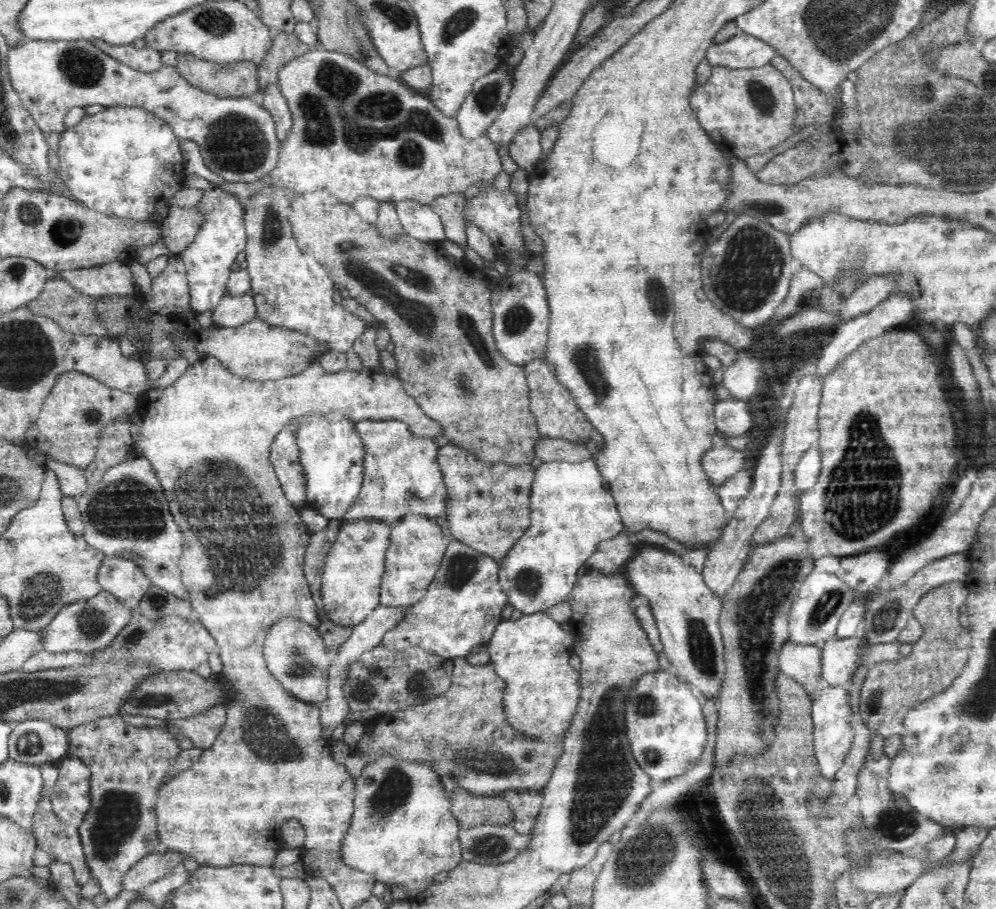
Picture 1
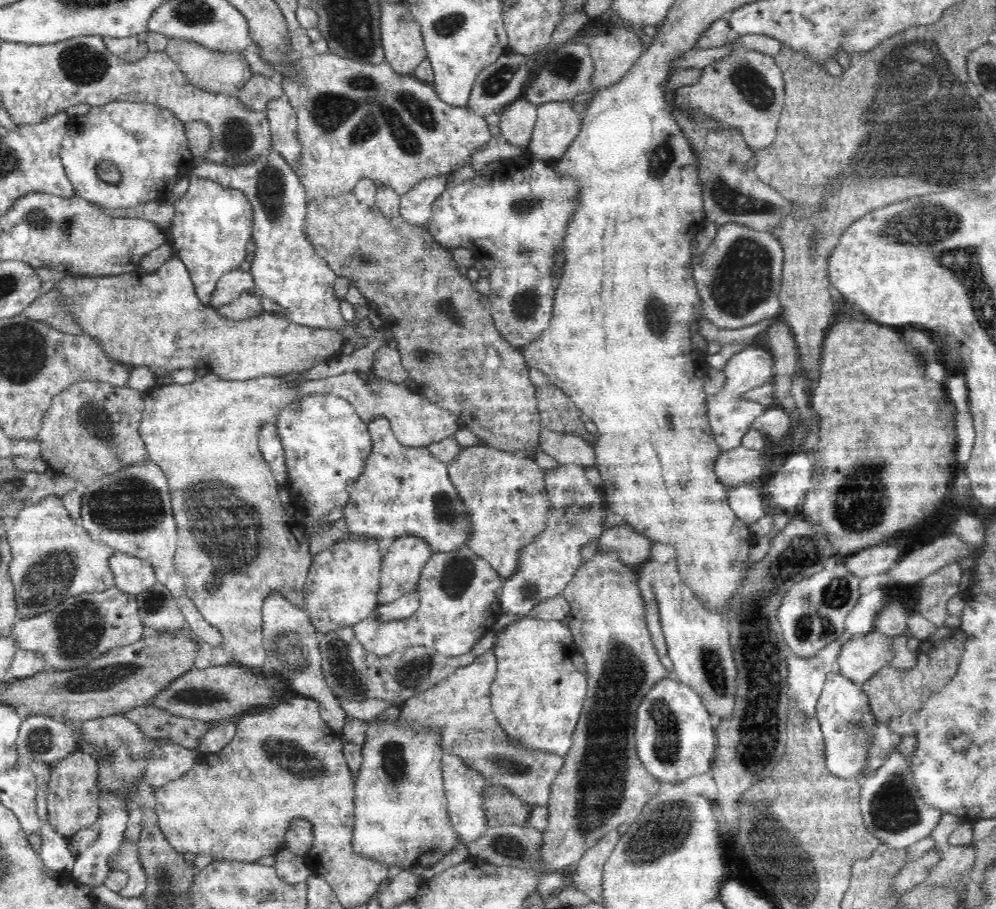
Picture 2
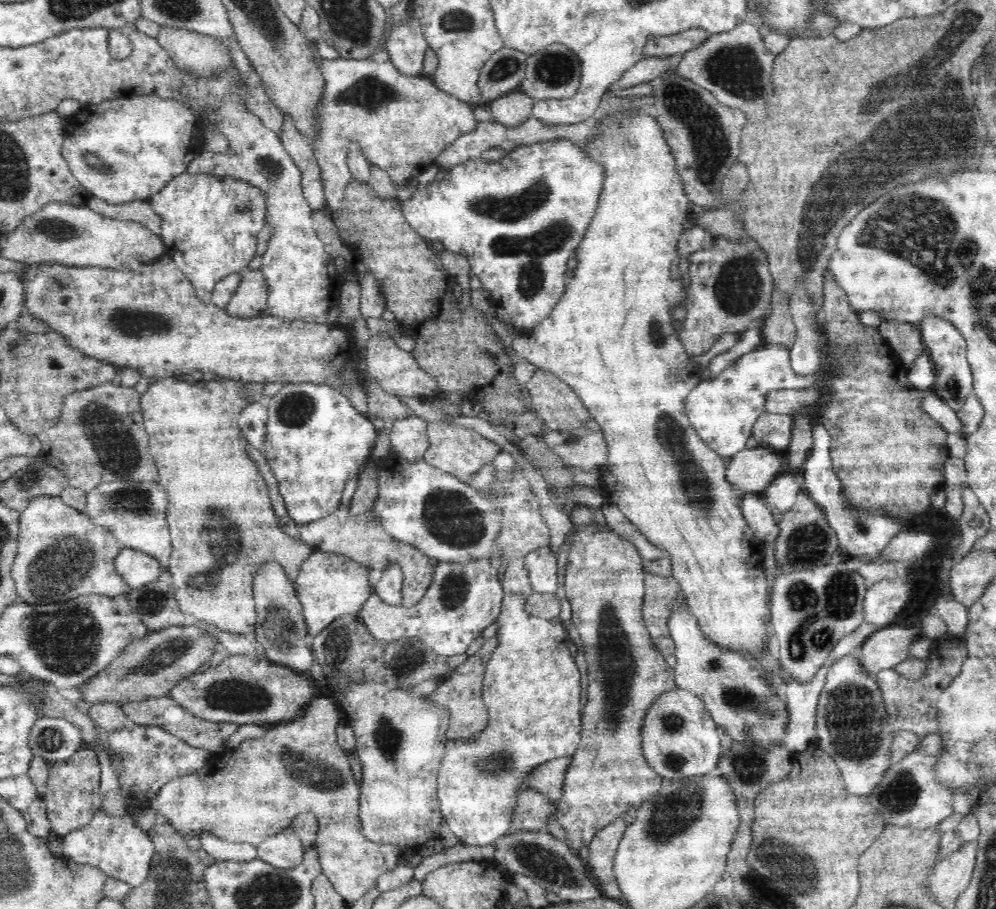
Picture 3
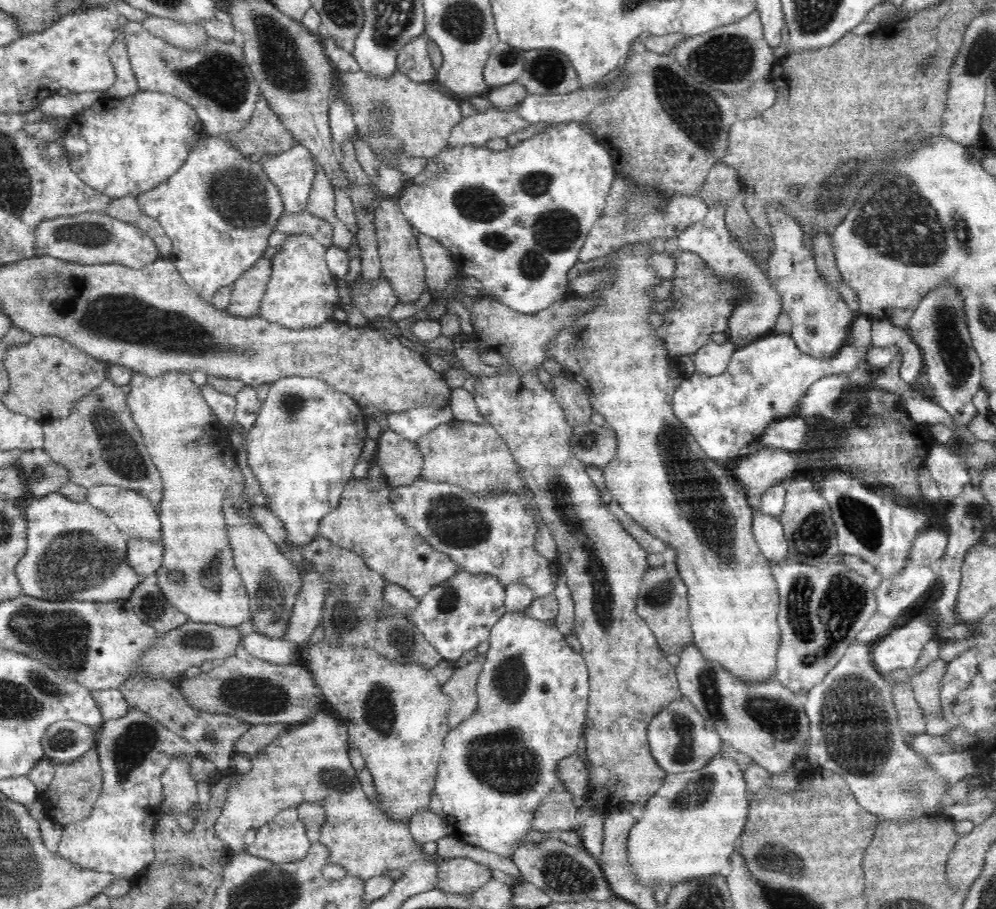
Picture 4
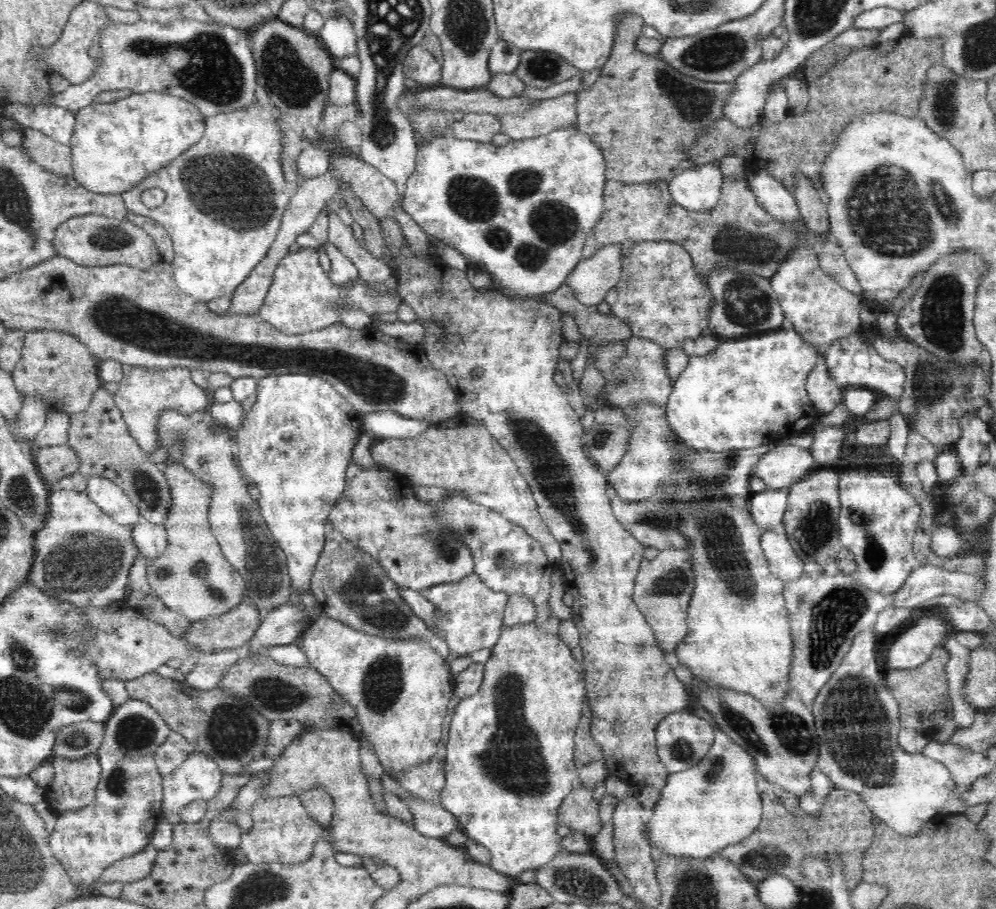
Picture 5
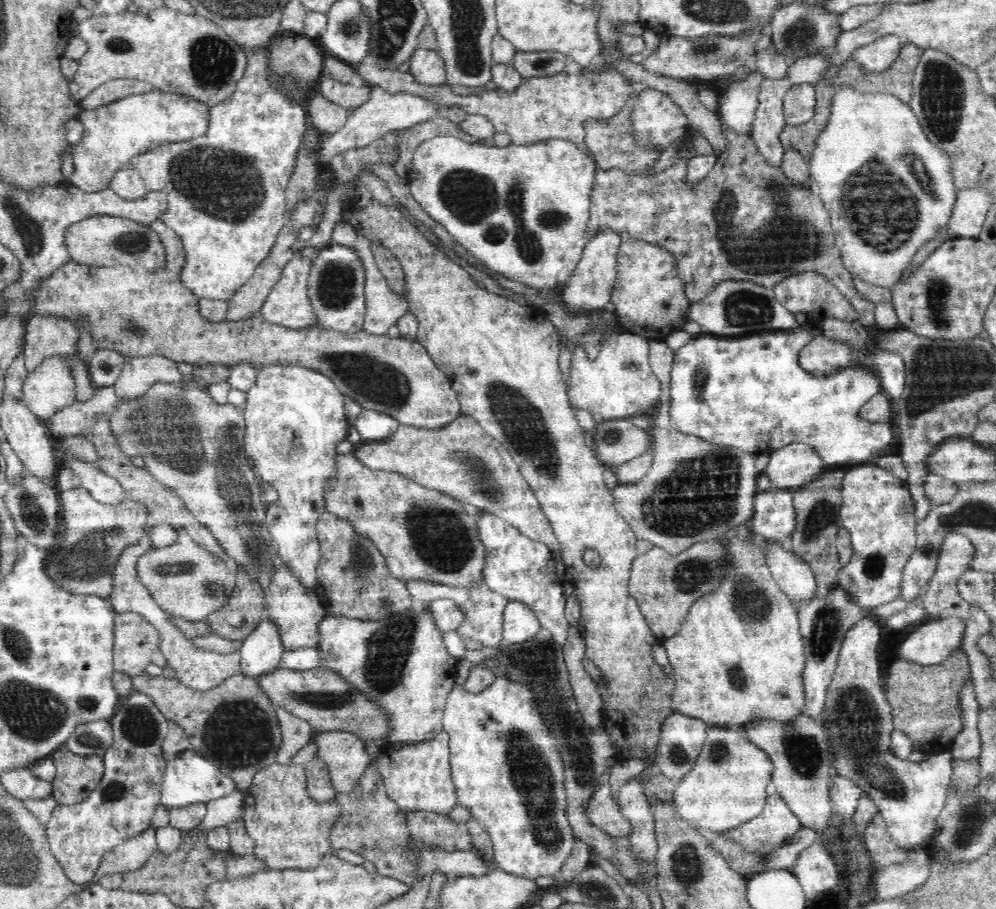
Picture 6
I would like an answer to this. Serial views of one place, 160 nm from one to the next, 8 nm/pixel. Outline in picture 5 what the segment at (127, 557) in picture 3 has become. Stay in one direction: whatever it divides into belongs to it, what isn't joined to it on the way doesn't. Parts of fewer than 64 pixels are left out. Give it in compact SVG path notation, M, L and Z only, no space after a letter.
M146 519L134 524L132 539L138 547L138 552L149 559L149 562L160 558L167 550L168 536L163 523L154 524Z

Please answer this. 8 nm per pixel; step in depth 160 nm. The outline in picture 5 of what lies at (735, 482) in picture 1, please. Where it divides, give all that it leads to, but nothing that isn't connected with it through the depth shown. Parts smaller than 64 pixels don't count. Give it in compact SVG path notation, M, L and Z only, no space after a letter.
M772 530L762 532L761 548L770 572L784 583L802 577L806 562L794 552L787 535L777 534Z

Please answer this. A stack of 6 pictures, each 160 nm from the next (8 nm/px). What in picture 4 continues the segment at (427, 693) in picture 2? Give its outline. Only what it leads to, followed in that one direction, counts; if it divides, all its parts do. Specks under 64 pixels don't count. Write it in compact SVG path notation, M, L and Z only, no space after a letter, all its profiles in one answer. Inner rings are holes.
M478 654L468 664L456 666L452 675L441 686L442 692L451 698L448 712L451 729L460 726L478 708L477 682L485 660L485 654ZM576 752L562 758L557 764L557 777L562 782L562 789L573 795L575 806L584 805L589 790L589 774L580 754Z

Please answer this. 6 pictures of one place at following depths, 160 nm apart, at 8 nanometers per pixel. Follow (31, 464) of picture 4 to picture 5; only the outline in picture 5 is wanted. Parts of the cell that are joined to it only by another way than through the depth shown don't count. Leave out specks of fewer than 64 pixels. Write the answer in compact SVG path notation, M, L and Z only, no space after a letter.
M67 444L37 449L34 461L40 477L49 487L62 478L75 474L80 468L77 452Z

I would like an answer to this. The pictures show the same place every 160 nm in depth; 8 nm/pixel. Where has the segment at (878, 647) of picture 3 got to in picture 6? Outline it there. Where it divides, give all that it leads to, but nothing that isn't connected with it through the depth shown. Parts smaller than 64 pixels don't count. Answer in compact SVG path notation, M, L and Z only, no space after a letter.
M955 617L944 619L928 619L912 629L910 636L900 644L898 658L917 662L924 666L940 664L950 652L961 646L965 635L966 622Z

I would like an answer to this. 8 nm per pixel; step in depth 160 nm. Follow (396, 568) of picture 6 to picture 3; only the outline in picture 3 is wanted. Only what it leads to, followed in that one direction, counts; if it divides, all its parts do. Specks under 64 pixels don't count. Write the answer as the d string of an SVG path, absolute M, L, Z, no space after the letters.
M350 505L340 506L326 518L304 524L298 523L298 534L301 540L317 551L346 555L375 572L385 569L390 563L398 563L402 569L401 606L412 607L421 602L432 580L436 561L418 548L390 537L372 512L350 516L349 510Z

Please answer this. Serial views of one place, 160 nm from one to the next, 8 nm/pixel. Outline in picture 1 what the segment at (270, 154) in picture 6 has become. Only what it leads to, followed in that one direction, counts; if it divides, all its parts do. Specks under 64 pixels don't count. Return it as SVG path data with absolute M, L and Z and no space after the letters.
M187 174L184 186L203 190L203 198L198 203L198 209L204 217L204 222L194 242L191 242L190 246L180 253L187 269L190 306L193 311L201 313L215 309L227 293L226 284L232 273L232 266L236 262L236 256L245 250L248 235L245 229L243 206L233 194L220 190L218 185L200 178L197 174Z

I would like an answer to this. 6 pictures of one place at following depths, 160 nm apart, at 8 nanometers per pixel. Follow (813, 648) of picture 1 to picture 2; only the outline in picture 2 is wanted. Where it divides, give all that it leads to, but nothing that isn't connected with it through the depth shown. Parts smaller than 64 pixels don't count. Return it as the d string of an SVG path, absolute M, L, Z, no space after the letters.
M845 632L842 634L841 637L838 637L836 641L831 642L829 645L824 646L824 648L821 648L813 657L810 658L802 658L798 657L798 655L794 655L794 653L790 653L787 658L787 681L789 684L789 696L790 701L796 705L796 711L800 711L800 713L804 713L806 715L806 718L809 716L815 716L816 712L816 705L818 702L818 699L820 698L823 686L825 685L825 680L828 674L830 672L833 672L836 670L837 666L837 660L838 655L840 654L840 649L842 648L843 644L846 644L848 640L852 640L856 635L861 634L850 634L849 632Z

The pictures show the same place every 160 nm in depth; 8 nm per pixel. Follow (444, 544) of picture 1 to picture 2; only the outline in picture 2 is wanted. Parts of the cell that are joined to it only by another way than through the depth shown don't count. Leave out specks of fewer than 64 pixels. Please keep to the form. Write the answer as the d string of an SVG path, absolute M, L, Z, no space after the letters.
M414 537L394 540L381 562L379 605L418 591L422 570L434 553L426 540Z

